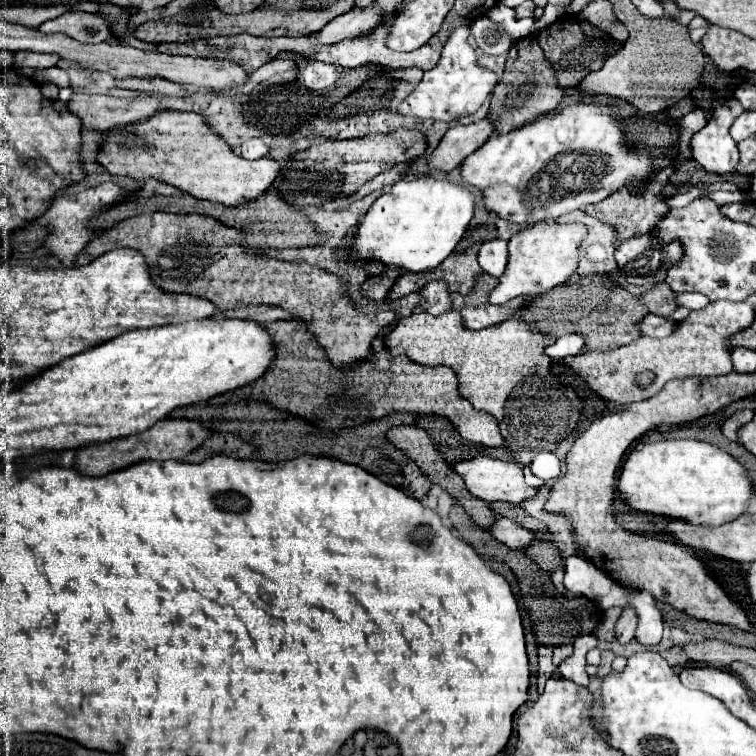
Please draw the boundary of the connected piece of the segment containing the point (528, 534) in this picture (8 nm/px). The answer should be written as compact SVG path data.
M505 517L503 519L497 519L497 523L493 523L491 533L501 543L505 543L507 547L513 547L513 549L525 549L535 539L535 531L525 529L525 527L517 525L515 521L505 519Z

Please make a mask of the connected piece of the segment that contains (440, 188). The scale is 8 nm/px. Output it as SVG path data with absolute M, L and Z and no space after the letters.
M413 175L393 183L391 191L383 193L367 211L353 245L353 259L377 259L389 267L401 267L407 271L427 271L437 267L447 255L453 253L461 237L465 235L475 211L475 187L459 185L433 175Z

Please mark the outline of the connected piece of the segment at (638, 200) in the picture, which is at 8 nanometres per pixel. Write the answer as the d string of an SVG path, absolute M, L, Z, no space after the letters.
M627 189L617 191L601 203L589 205L585 211L609 225L619 233L619 239L629 239L635 233L651 233L671 207L659 193L631 193Z

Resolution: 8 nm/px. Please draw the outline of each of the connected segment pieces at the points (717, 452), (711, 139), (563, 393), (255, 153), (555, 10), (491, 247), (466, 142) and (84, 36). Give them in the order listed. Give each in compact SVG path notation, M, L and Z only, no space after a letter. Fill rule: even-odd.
M673 439L645 443L631 451L621 469L619 495L641 513L685 519L695 525L723 525L747 511L753 483L749 471L723 449L703 441Z
M731 99L727 103L715 103L713 107L715 113L709 119L709 125L693 135L693 159L711 173L735 173L739 163L739 149L729 135L729 129L735 117L743 113L743 109L737 99Z
M421 309L399 319L385 343L393 355L405 353L421 365L449 365L455 369L459 391L465 399L469 399L475 409L497 417L505 447L513 451L517 463L529 465L537 453L553 451L573 433L583 409L575 389L561 385L551 373L551 359L543 349L545 341L549 345L555 339L555 335L533 331L519 319L471 331L463 325L463 317L455 309L437 317Z
M253 137L253 139L247 139L245 143L241 143L241 155L245 159L257 159L267 153L269 153L269 147L259 137Z
M547 5L547 7L545 7L543 17L535 21L535 29L543 29L543 27L551 25L551 23L559 17L559 11L561 11L561 7L559 7L559 5Z
M493 239L485 241L479 249L479 265L485 273L493 277L501 277L507 267L507 241Z
M483 117L477 123L451 127L441 139L439 147L427 159L427 165L431 169L451 171L453 167L461 165L463 159L469 157L475 149L479 149L481 143L485 143L493 135L493 131L495 127L489 117Z
M81 11L63 13L57 19L45 21L43 25L39 25L39 29L43 33L65 33L73 39L79 39L81 43L99 43L111 37L109 27L105 25L105 19L101 15Z

